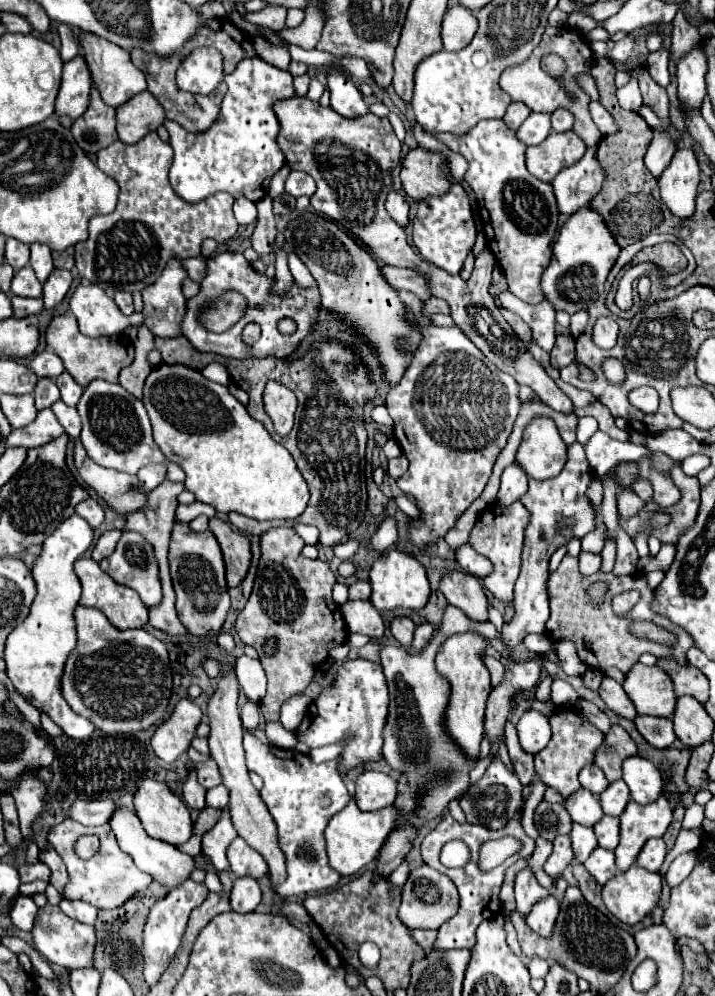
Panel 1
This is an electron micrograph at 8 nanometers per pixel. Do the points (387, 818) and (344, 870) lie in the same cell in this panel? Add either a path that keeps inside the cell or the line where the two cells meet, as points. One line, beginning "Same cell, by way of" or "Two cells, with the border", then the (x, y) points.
Same cell, by way of (382, 831), (344, 868)

